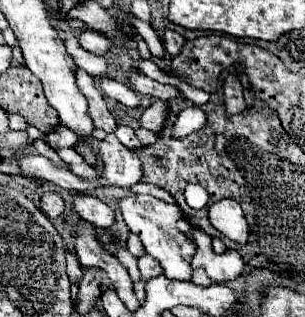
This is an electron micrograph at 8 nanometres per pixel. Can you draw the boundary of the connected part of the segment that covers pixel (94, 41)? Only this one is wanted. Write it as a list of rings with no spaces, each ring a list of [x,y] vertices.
[[[83,31],[79,35],[79,43],[81,43],[81,47],[85,47],[87,51],[91,51],[95,55],[105,55],[109,51],[109,41],[105,39],[105,35],[101,35],[97,31]]]

